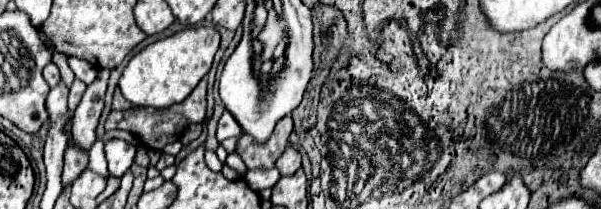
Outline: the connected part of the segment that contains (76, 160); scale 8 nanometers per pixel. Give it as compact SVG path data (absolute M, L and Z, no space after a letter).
M69 142L69 148L65 152L65 168L63 168L63 188L69 188L73 180L87 168L87 152L75 148Z

